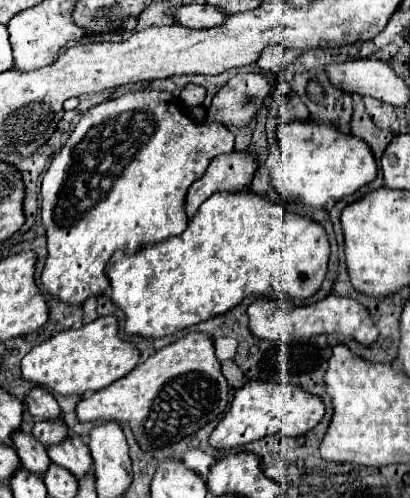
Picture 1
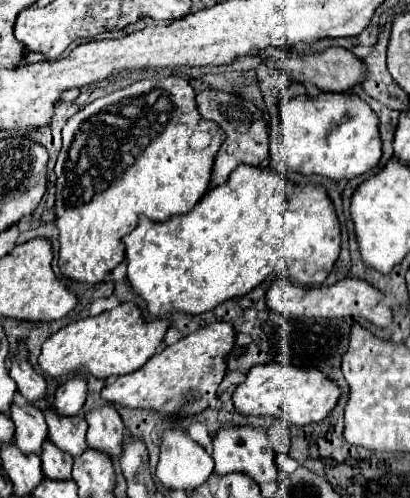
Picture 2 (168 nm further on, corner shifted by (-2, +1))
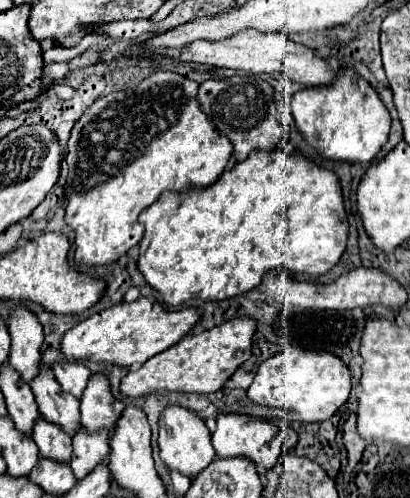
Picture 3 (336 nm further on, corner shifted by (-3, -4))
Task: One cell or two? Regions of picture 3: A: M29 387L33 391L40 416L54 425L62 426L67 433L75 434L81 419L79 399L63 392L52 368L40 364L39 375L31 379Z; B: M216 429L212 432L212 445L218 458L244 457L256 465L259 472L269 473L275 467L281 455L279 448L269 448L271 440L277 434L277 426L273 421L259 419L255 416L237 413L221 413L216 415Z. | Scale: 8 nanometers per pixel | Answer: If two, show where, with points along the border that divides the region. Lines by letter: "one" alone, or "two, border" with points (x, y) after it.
A: one
B: one

